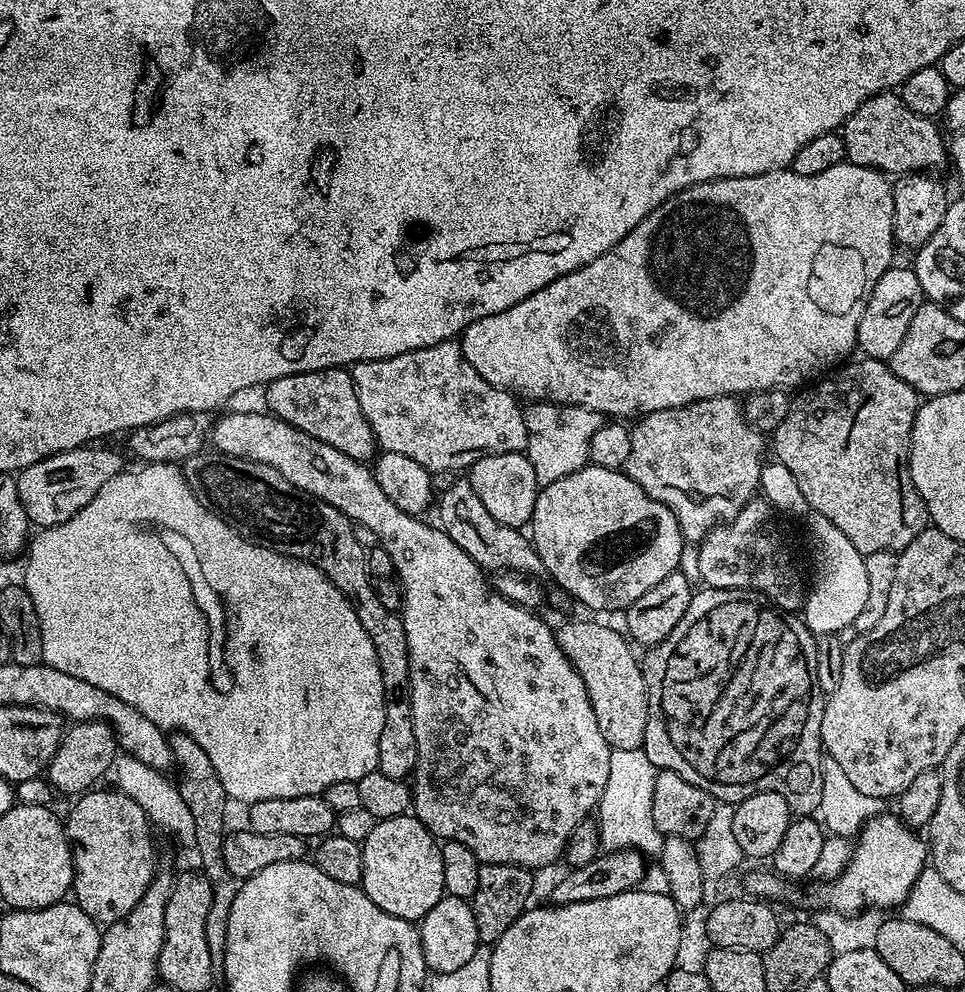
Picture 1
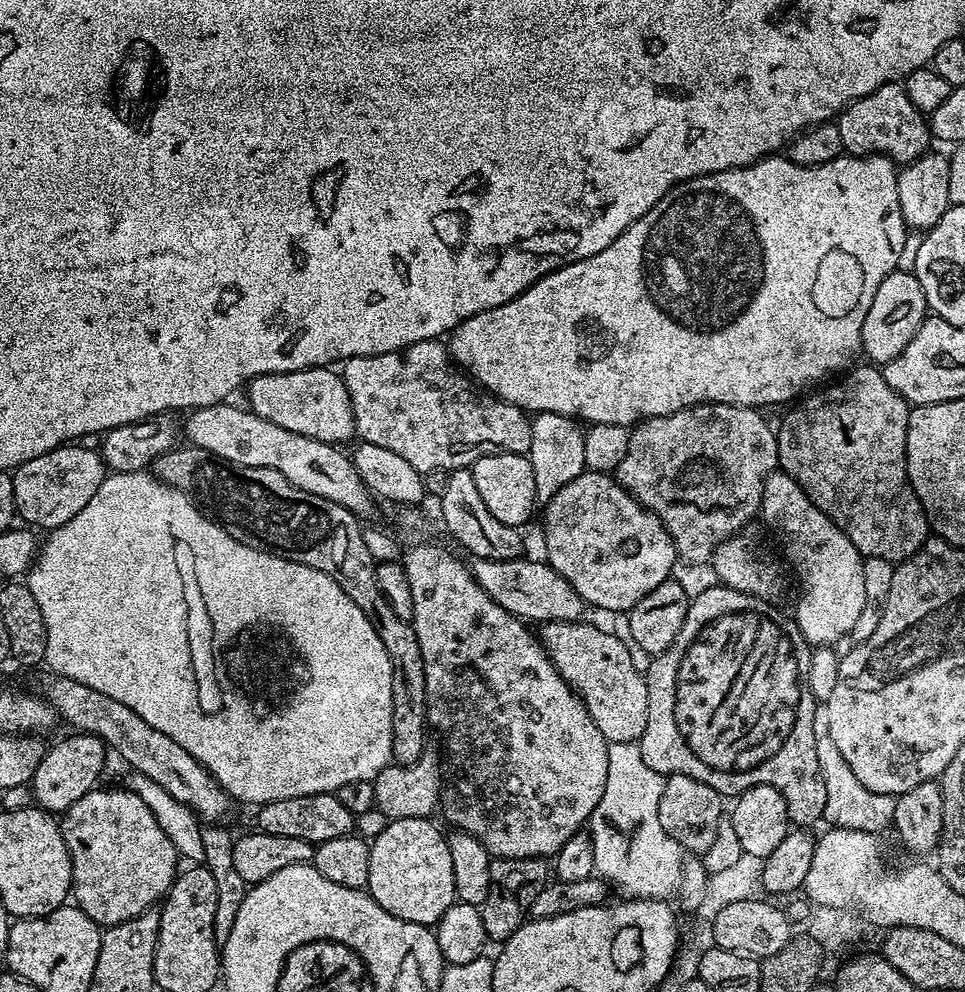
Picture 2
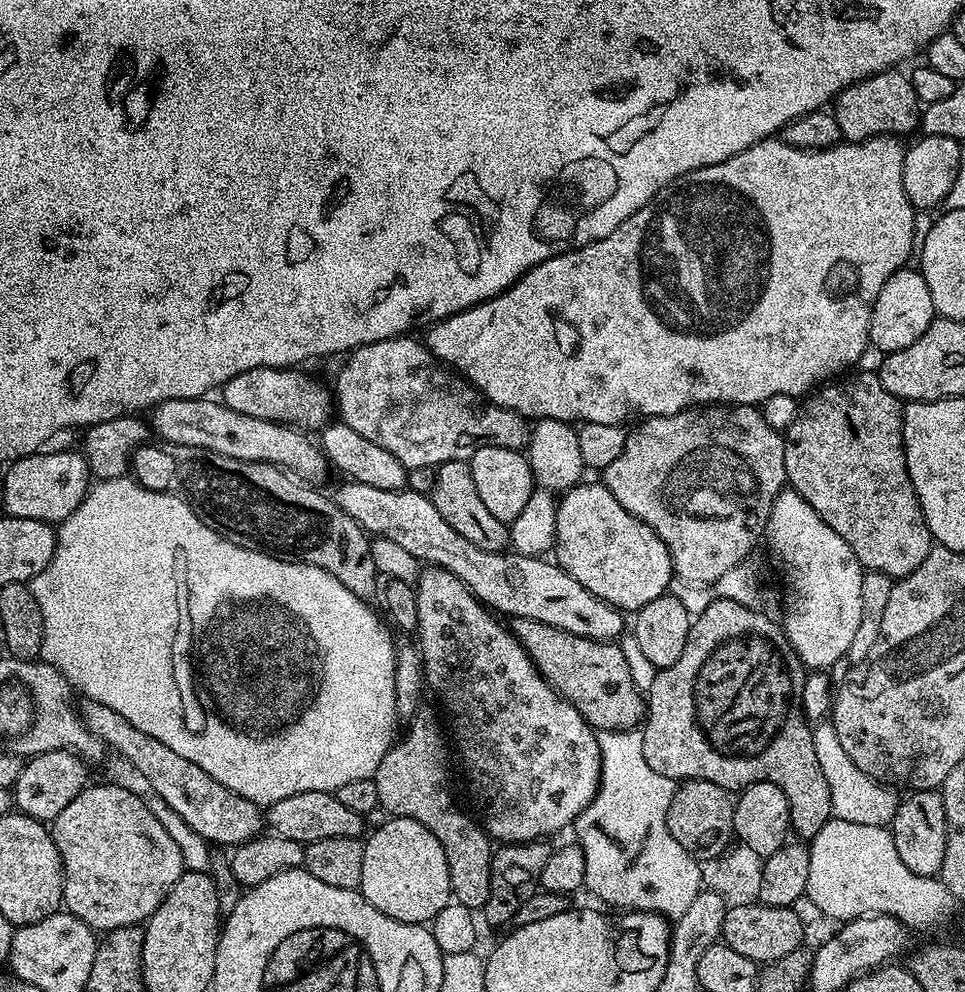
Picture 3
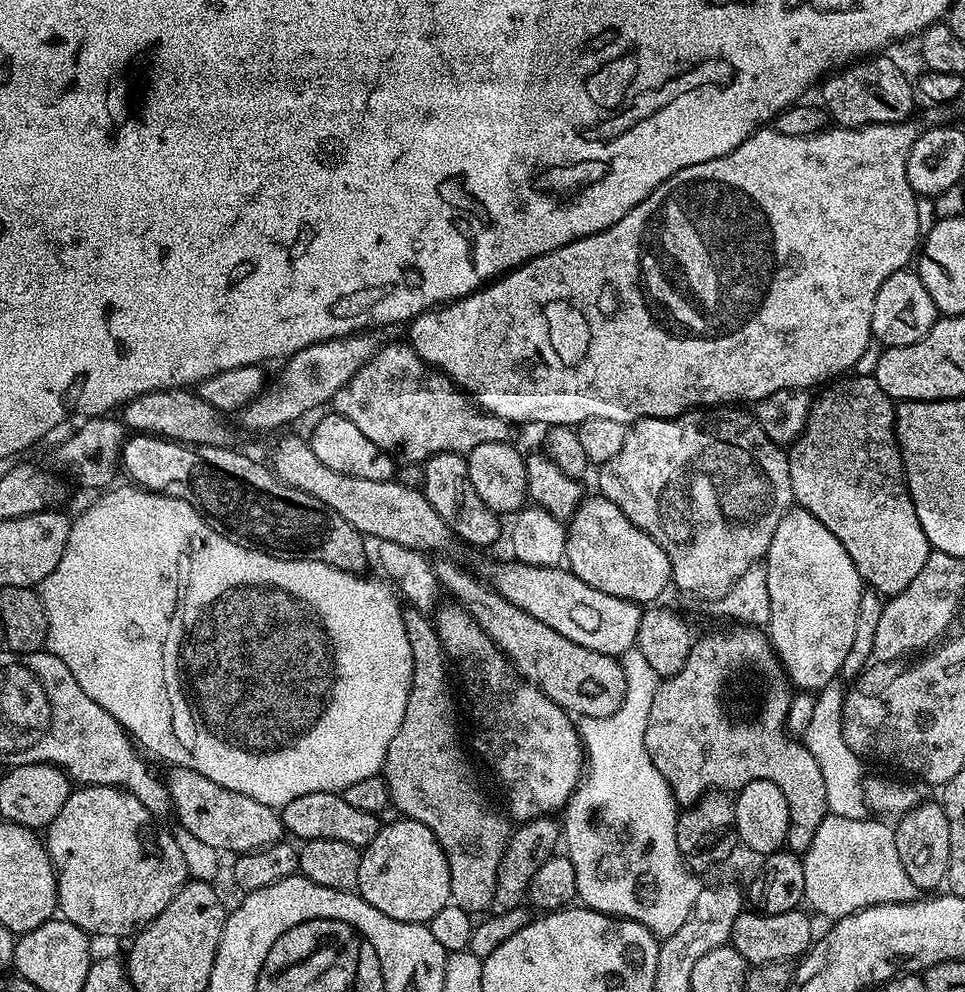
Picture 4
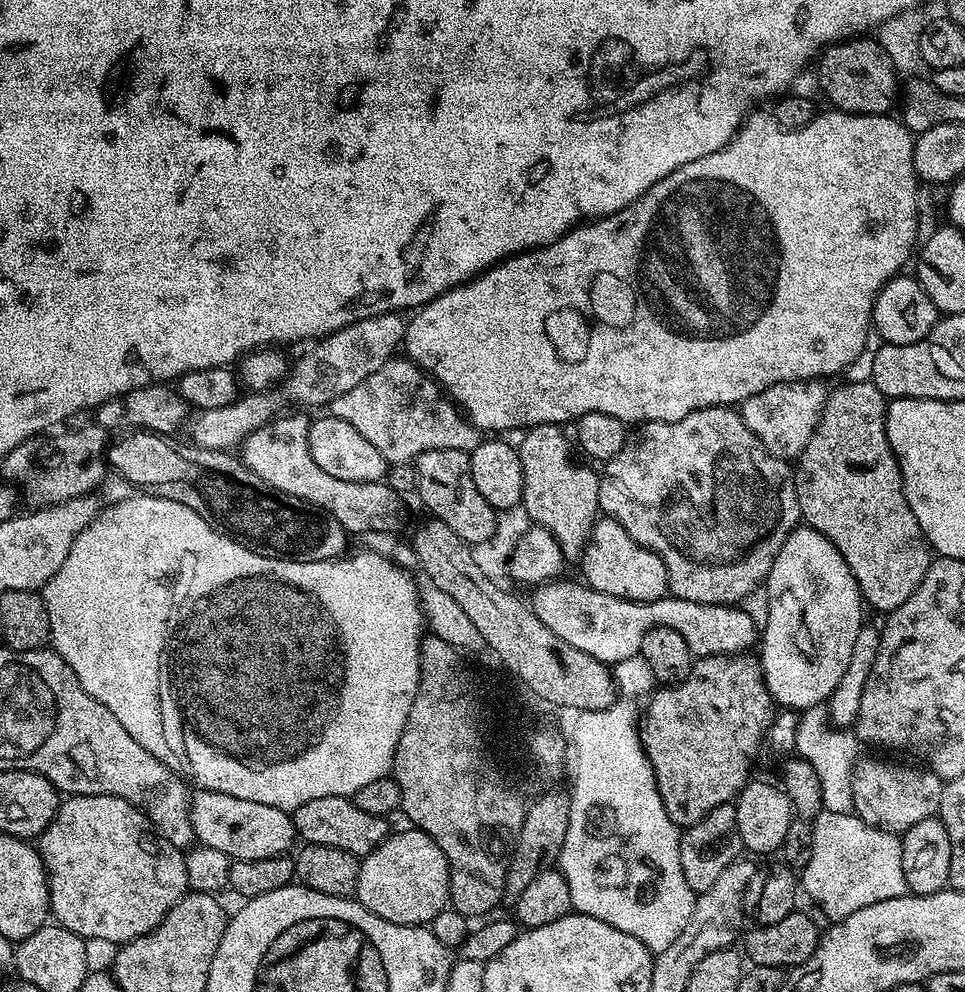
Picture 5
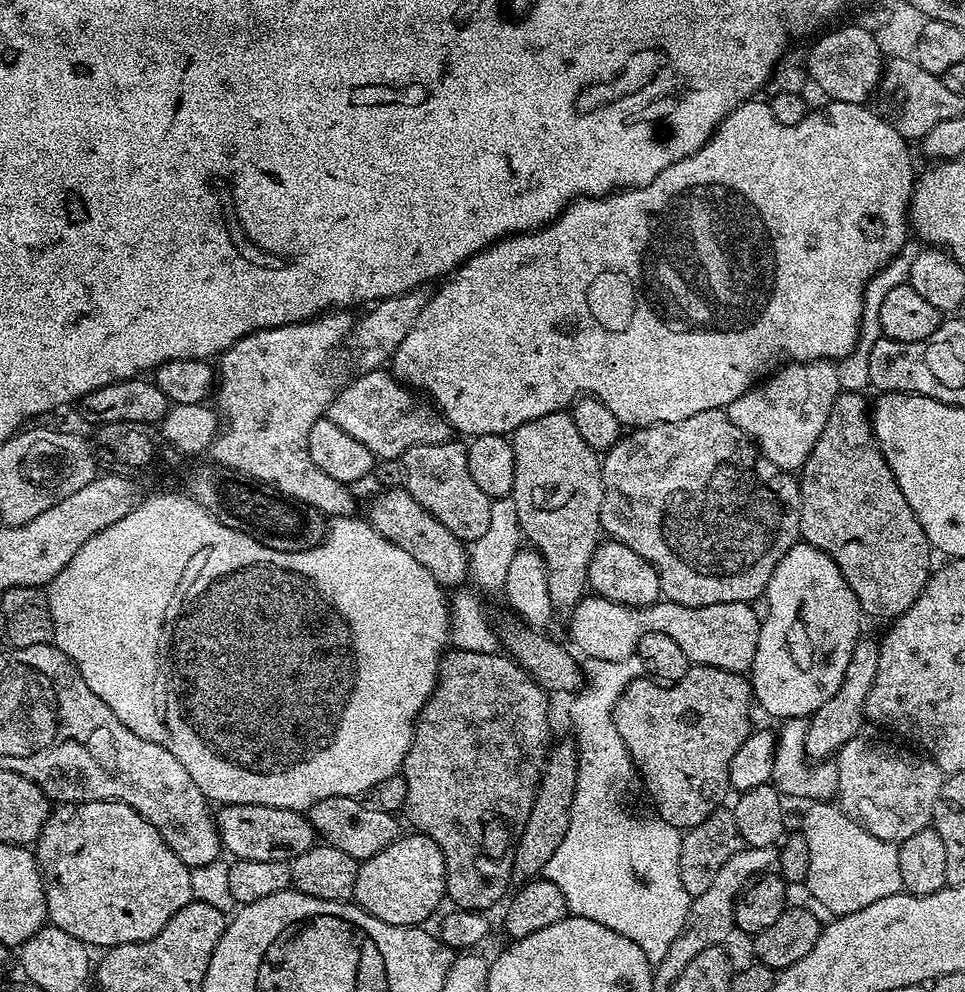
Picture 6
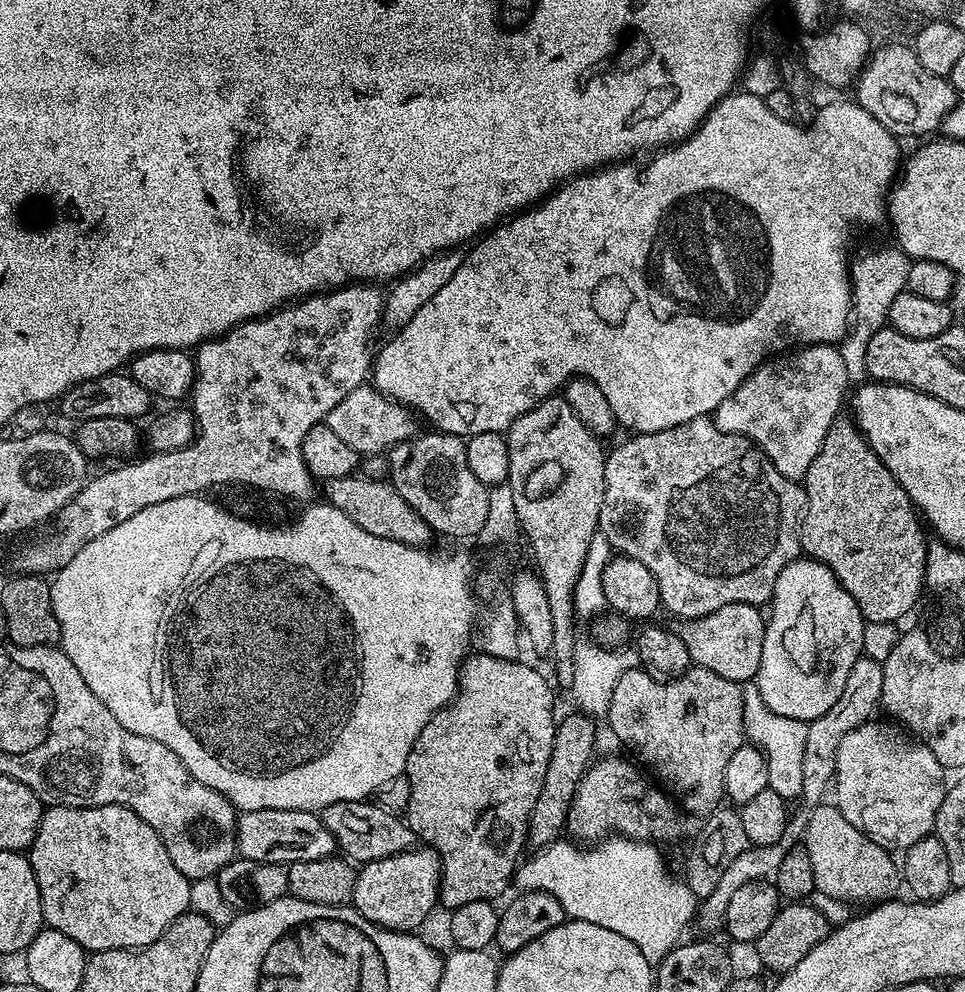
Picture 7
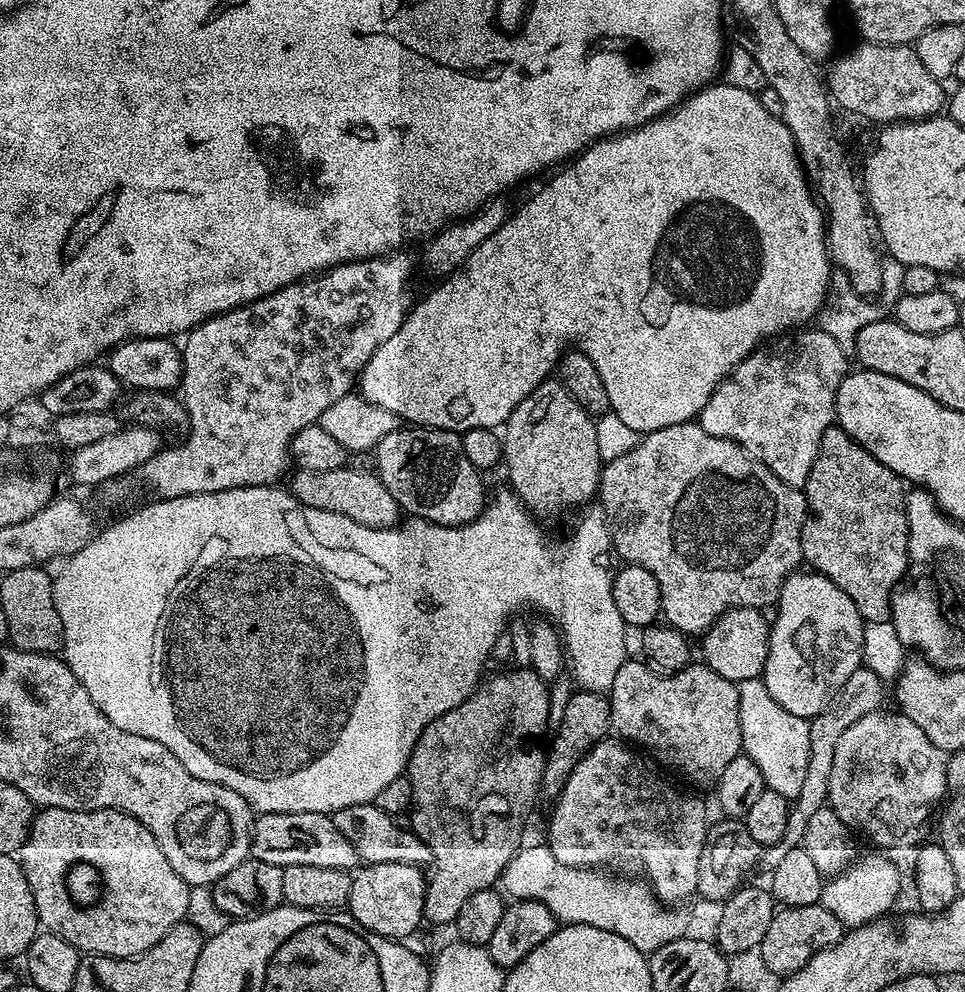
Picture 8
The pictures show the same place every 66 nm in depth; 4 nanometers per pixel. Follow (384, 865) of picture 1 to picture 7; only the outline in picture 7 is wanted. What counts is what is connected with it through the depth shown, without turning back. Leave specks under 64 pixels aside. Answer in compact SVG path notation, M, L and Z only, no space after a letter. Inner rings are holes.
M413 846L406 852L363 865L356 873L356 885L350 904L379 928L389 928L392 932L412 932L431 914L432 907L437 907L439 894L440 855L427 846Z

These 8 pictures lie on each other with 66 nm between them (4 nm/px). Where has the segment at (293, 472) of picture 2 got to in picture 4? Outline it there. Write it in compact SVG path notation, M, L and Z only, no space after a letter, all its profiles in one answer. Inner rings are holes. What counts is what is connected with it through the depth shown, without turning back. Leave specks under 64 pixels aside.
M167 388L142 394L128 401L122 412L123 423L136 434L163 436L165 440L177 440L180 444L209 444L219 448L233 443L231 430L220 425L221 413L188 388Z

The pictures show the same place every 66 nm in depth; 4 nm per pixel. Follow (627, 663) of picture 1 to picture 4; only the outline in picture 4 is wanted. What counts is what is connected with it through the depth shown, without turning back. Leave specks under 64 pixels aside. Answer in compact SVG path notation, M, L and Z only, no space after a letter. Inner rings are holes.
M452 558L437 559L440 561L436 560L434 564L441 589L447 590L447 593L449 590L460 607L475 618L478 626L482 626L482 630L527 683L536 685L558 707L580 718L606 718L620 709L626 698L628 683L624 665L617 657L598 654L598 650L570 642L570 638L546 626L546 622L538 622L534 614L526 614L526 610L514 606L514 602L506 602L506 598L502 598L502 594L494 591L488 581L477 573L476 577L462 565L448 559Z

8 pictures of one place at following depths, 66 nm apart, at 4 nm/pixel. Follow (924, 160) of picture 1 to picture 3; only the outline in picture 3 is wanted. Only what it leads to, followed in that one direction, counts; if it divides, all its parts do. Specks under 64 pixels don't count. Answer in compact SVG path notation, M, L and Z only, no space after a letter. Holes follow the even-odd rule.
M889 70L879 72L865 80L859 80L844 88L837 94L834 101L834 111L838 118L841 137L845 141L855 142L857 140L869 140L875 136L895 136L897 138L907 137L907 132L912 132L921 127L922 105L920 99L914 94L914 86L907 75L904 76L900 70Z

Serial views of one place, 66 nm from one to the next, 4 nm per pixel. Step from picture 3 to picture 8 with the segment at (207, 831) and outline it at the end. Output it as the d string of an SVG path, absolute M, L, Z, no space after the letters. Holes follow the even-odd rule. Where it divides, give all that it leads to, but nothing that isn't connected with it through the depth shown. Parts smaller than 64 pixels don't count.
M316 811L261 813L253 825L251 855L282 868L304 865L351 871L360 862L356 848L340 833L331 815Z

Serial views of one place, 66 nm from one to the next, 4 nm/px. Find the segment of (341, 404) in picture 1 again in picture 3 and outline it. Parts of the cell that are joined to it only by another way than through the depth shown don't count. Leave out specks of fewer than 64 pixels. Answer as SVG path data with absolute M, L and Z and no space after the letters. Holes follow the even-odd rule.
M255 368L246 370L227 380L222 386L222 403L238 414L246 414L263 420L283 422L301 429L320 430L329 423L334 412L334 396L324 384L319 384L312 376L292 368Z

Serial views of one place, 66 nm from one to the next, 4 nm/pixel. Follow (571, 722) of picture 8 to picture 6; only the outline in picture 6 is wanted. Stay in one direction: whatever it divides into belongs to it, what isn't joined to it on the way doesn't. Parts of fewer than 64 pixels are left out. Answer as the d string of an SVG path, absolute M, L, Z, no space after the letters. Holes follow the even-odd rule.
M575 743L551 745L550 751L544 762L544 770L540 777L540 785L536 787L536 797L534 798L534 806L530 810L530 818L524 824L522 830L522 838L516 847L514 854L514 866L512 867L512 879L516 882L527 882L537 879L543 873L544 867L554 855L554 850L562 844L562 840L566 837L567 828L570 826L571 820L571 803L574 802L575 787L578 786L578 774L580 768L580 758L578 748Z

